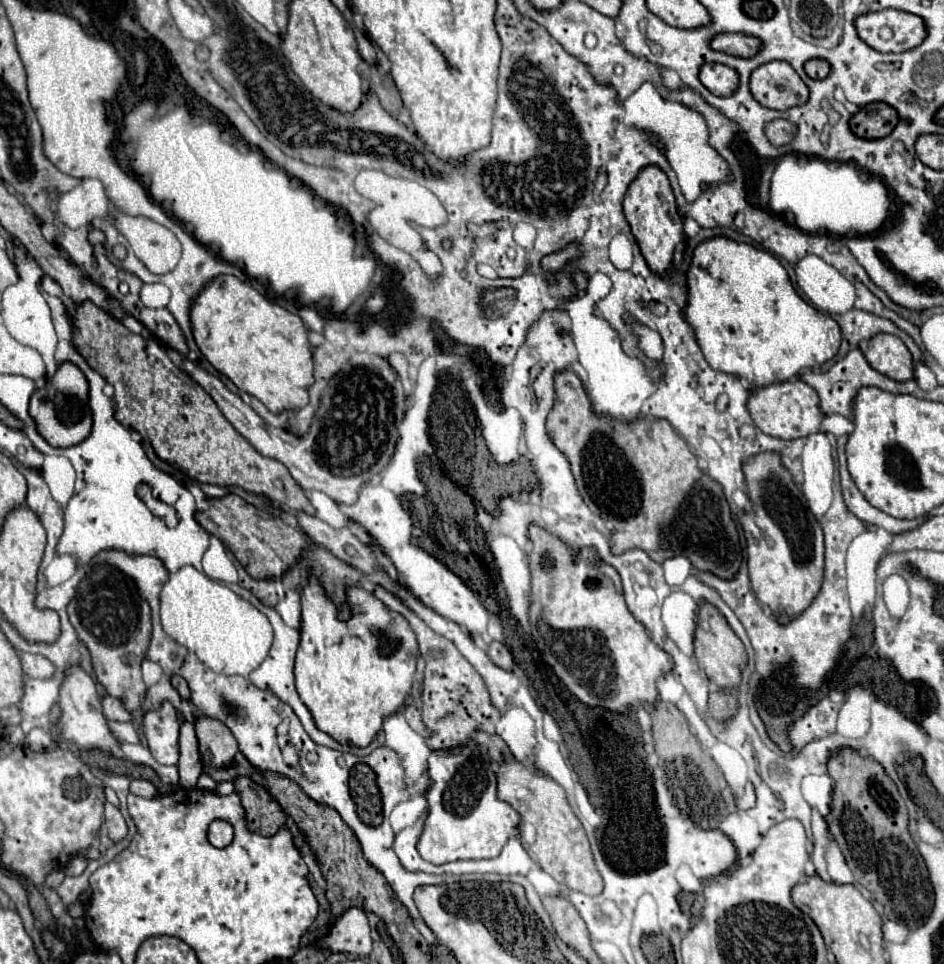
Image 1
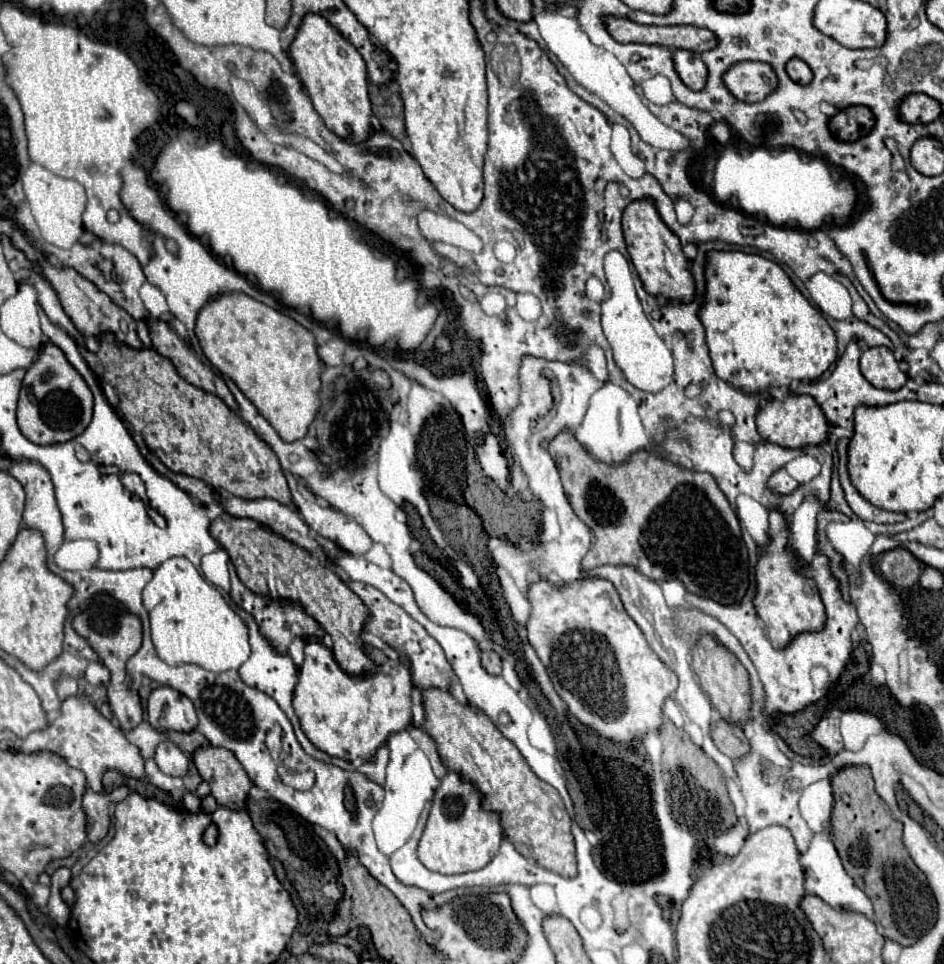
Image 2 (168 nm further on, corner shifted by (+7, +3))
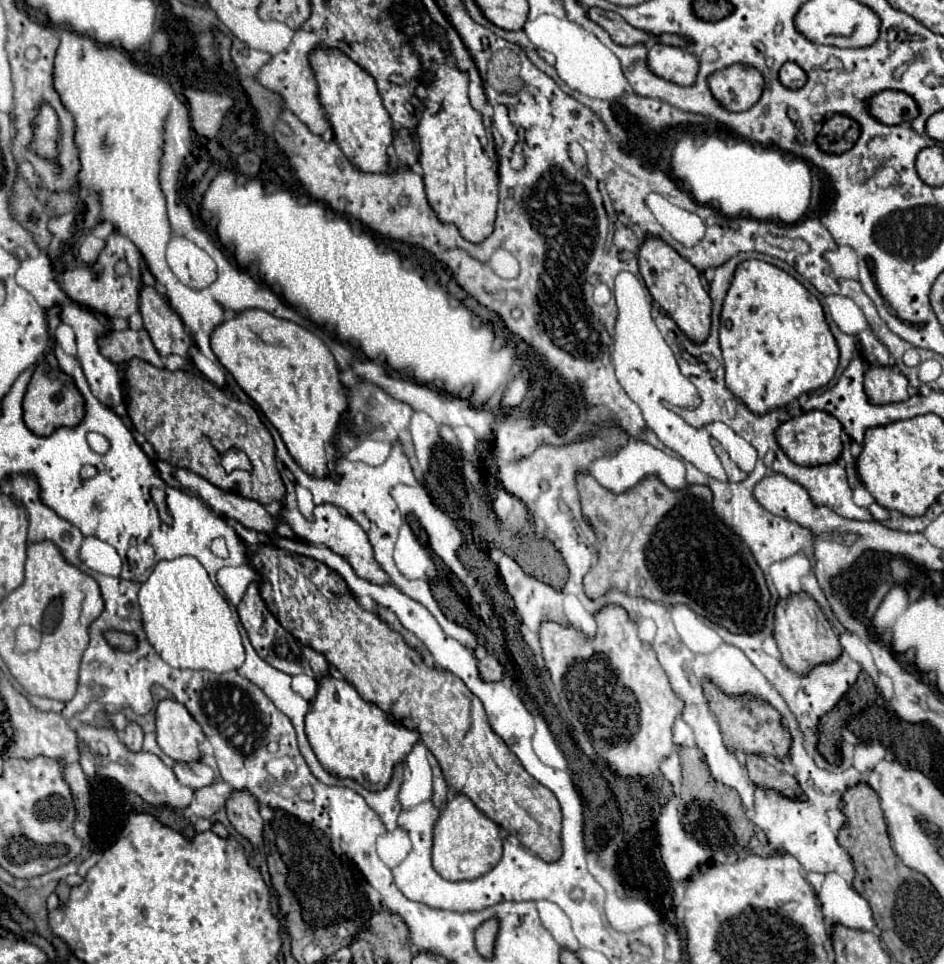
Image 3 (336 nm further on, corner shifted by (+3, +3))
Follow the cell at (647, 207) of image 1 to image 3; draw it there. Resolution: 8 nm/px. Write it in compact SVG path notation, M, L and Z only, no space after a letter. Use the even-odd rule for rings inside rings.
M646 235L644 243L638 251L640 275L652 295L652 299L678 323L678 327L694 341L704 341L710 329L710 297L706 287L702 285L700 271L692 267L680 253L676 253L668 243L664 243L656 235Z

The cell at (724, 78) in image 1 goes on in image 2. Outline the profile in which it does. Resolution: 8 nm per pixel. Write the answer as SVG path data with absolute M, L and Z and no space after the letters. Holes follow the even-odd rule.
M676 49L672 53L672 63L674 63L674 71L678 73L678 77L686 87L700 91L706 85L708 69L696 53L686 49Z

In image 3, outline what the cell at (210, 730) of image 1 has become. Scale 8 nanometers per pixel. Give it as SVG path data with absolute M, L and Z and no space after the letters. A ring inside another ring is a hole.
M234 789L226 801L226 813L234 829L246 839L250 839L254 847L260 847L264 821L260 817L258 799L246 789Z

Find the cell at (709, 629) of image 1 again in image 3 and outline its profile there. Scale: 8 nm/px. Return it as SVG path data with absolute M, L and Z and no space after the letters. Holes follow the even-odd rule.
M704 681L704 695L710 703L710 709L714 711L720 731L724 735L724 743L734 751L744 753L768 753L778 759L786 757L790 747L790 735L780 725L780 713L768 705L764 699L756 695L726 695L720 687L716 687L712 681Z

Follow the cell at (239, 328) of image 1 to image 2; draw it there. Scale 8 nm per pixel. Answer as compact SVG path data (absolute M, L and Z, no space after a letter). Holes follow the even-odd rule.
M224 293L200 309L196 321L196 335L200 339L200 345L208 361L224 377L232 379L240 387L240 391L256 405L256 409L270 421L270 425L286 443L306 437L308 427L316 419L322 405L318 399L322 361L316 351L314 335L308 329L304 329L292 317L278 313L276 309L244 293Z

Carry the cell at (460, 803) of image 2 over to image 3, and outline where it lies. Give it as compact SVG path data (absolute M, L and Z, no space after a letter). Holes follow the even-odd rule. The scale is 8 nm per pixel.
M456 793L446 801L440 817L434 825L434 845L432 845L432 865L448 881L470 881L488 873L502 857L500 827L488 819L466 795Z

